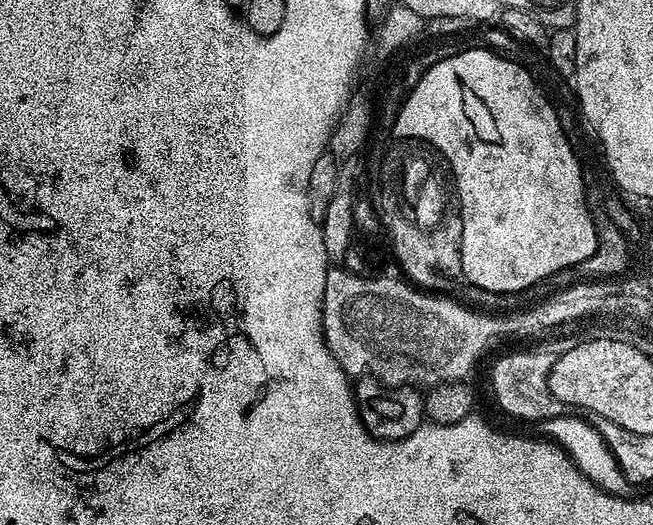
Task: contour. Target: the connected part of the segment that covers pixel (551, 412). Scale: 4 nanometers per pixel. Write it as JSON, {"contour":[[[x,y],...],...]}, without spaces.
{"contour":[[[552,344],[548,350],[534,350],[532,352],[518,352],[498,359],[492,368],[492,390],[497,404],[510,416],[522,420],[554,419],[560,416],[572,416],[585,421],[588,425],[604,424],[602,414],[586,407],[574,406],[554,398],[549,392],[549,372],[560,357],[560,348]]]}

